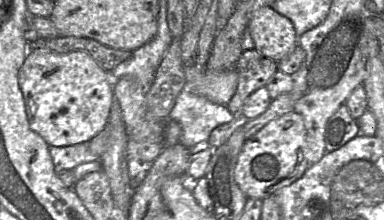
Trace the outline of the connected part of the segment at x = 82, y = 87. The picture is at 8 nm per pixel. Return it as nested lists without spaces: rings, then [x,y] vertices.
[[[31,48],[18,73],[30,128],[49,146],[72,146],[90,141],[107,125],[115,96],[110,73],[87,52],[56,53]]]

